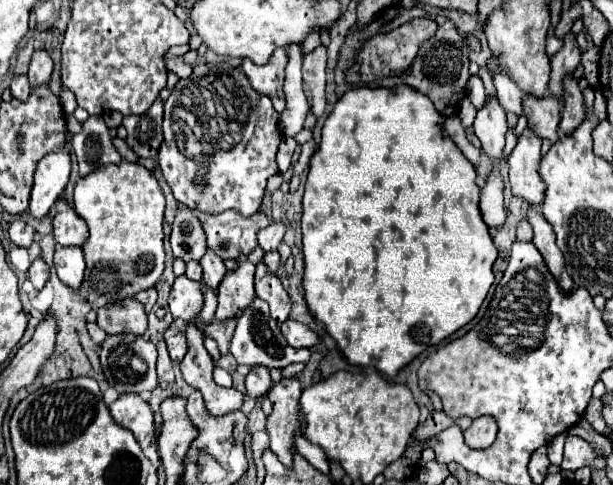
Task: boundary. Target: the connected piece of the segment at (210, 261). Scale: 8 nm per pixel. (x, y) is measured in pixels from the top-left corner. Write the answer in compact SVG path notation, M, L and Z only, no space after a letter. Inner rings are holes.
M207 250L207 254L201 258L199 264L203 266L203 282L205 282L209 288L217 290L219 284L221 284L221 280L223 280L225 274L227 274L225 264L217 258L217 254L209 254L209 250Z

